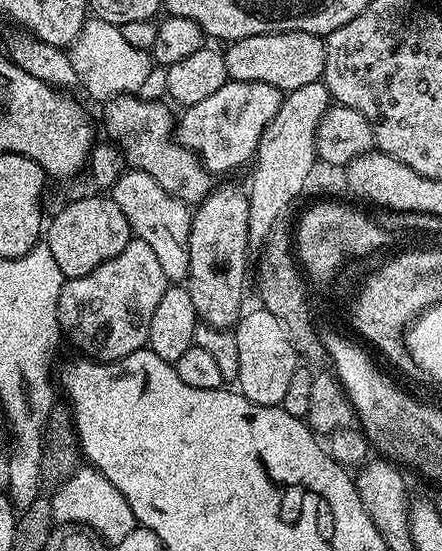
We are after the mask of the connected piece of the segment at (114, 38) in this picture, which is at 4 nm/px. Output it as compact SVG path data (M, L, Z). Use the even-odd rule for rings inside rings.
M89 18L71 44L70 56L81 86L99 103L125 93L136 93L152 70L154 63L145 48L129 44L121 28L103 19Z

